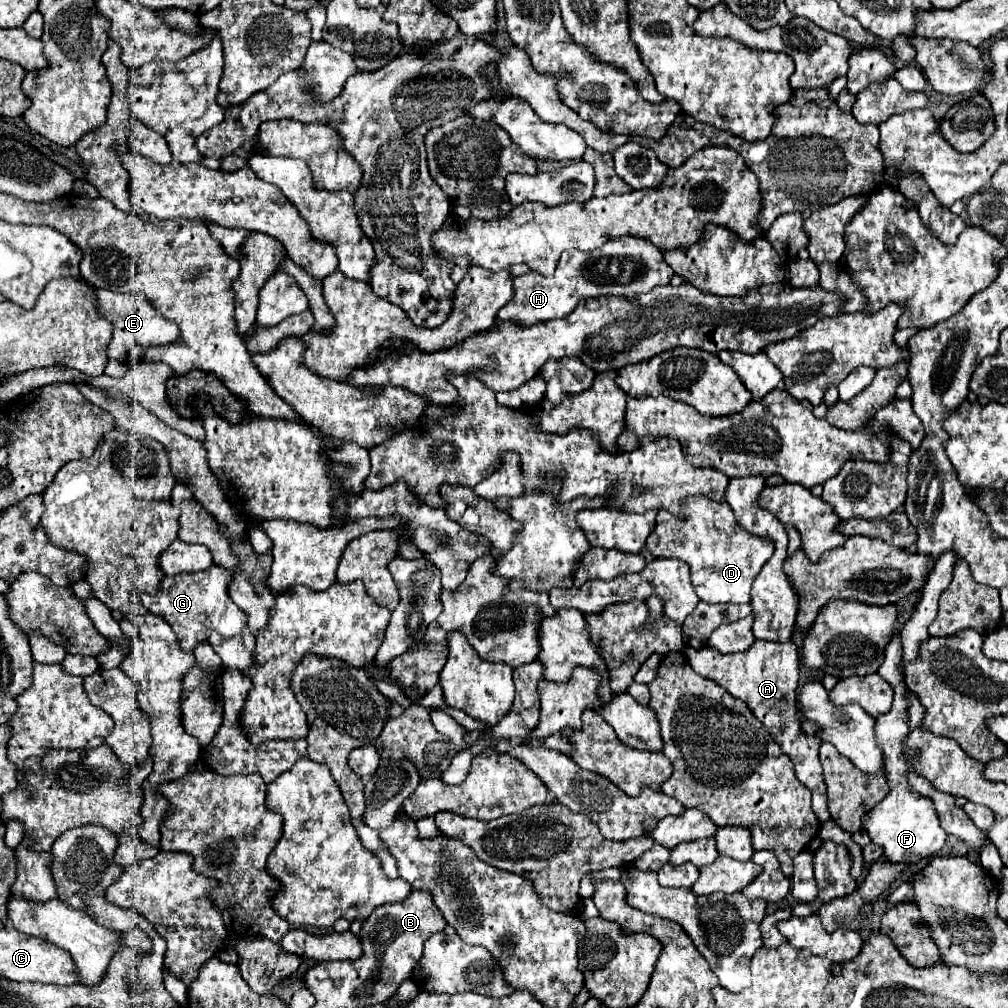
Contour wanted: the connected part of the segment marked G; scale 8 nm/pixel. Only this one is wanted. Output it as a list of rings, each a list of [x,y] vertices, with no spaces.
[[[213,564],[207,570],[165,576],[157,594],[143,594],[141,600],[153,614],[163,616],[173,626],[181,648],[193,650],[199,642],[207,640],[207,632],[211,630],[217,630],[223,638],[231,638],[247,626],[247,614],[229,598],[231,580],[233,570]]]

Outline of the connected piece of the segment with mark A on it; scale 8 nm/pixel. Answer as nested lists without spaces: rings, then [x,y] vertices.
[[[757,640],[751,650],[747,652],[731,652],[721,654],[715,648],[693,650],[685,648],[687,662],[695,672],[701,676],[713,678],[715,682],[723,684],[735,698],[743,700],[749,710],[769,728],[775,742],[781,746],[783,754],[787,754],[793,762],[795,776],[813,792],[813,810],[821,822],[829,820],[827,808],[827,794],[823,788],[823,774],[819,762],[819,744],[821,738],[817,734],[809,736],[801,730],[801,718],[797,716],[797,684],[799,684],[799,670],[801,670],[801,656],[799,648],[789,642],[763,642]]]

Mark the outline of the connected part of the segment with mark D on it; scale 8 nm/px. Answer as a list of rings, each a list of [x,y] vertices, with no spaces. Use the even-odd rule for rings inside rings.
[[[691,496],[683,504],[683,514],[659,510],[657,524],[645,546],[653,556],[679,558],[691,566],[691,582],[697,596],[707,604],[751,604],[751,584],[771,558],[775,544],[747,532],[731,512],[727,502]]]

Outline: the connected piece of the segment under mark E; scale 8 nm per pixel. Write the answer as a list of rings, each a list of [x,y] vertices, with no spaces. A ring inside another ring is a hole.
[[[97,290],[97,310],[103,318],[107,318],[113,324],[113,338],[107,346],[107,356],[119,362],[125,362],[129,356],[129,350],[135,346],[147,348],[147,346],[161,346],[169,344],[179,338],[179,328],[175,328],[175,322],[163,320],[155,308],[151,308],[145,300],[145,296],[139,294],[121,294],[111,290]]]

